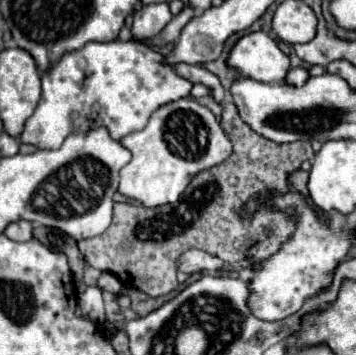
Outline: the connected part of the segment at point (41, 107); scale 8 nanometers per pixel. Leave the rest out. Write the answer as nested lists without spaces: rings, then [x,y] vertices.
[[[94,41],[78,51],[66,53],[44,73],[40,103],[26,121],[18,141],[36,149],[58,149],[64,137],[76,129],[88,131],[104,125],[116,141],[132,131],[144,129],[148,117],[160,105],[188,97],[192,89],[190,81],[178,77],[174,69],[160,65],[160,61],[164,61],[164,55],[136,41]]]

